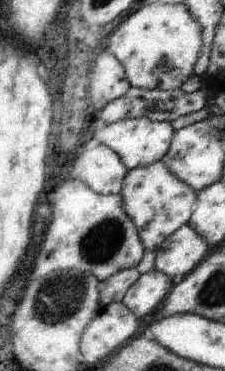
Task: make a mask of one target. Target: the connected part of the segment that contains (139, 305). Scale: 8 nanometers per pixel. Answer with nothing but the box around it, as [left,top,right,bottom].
[122,270,175,318]

